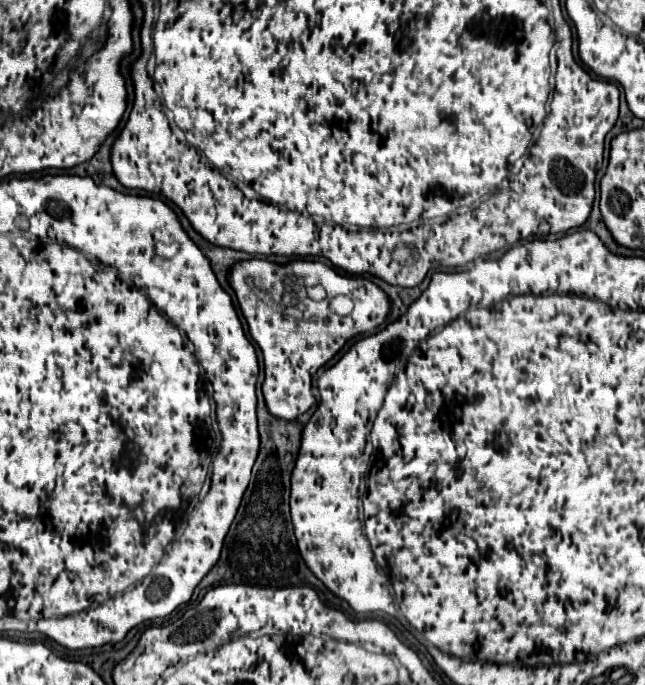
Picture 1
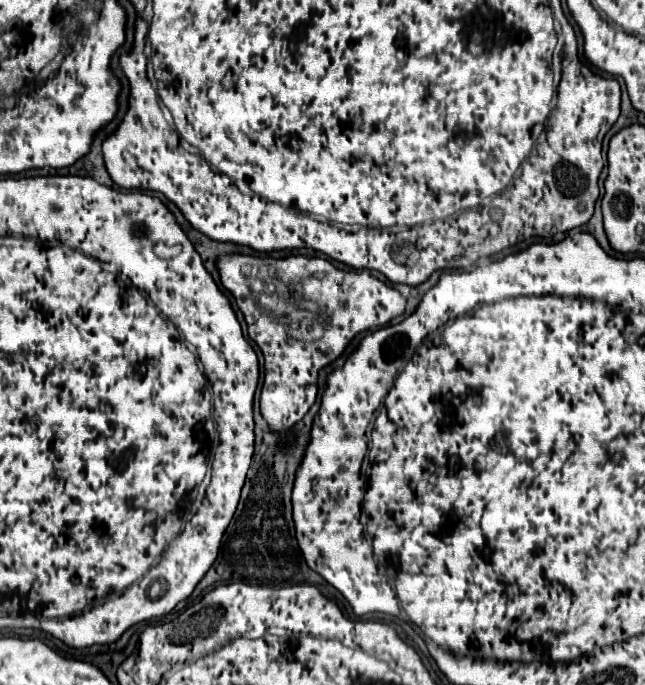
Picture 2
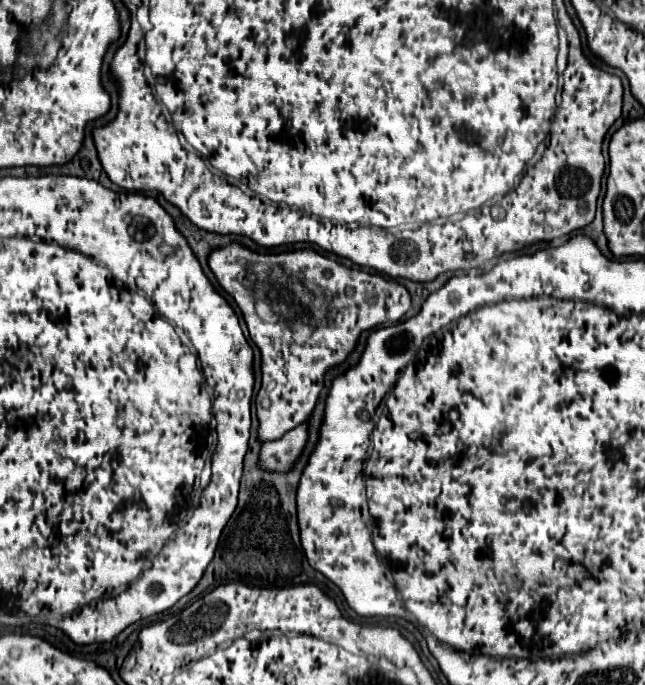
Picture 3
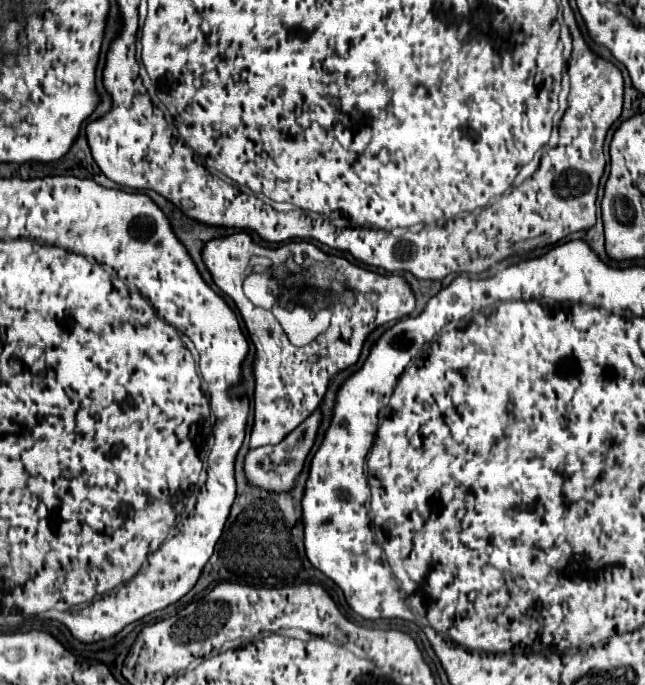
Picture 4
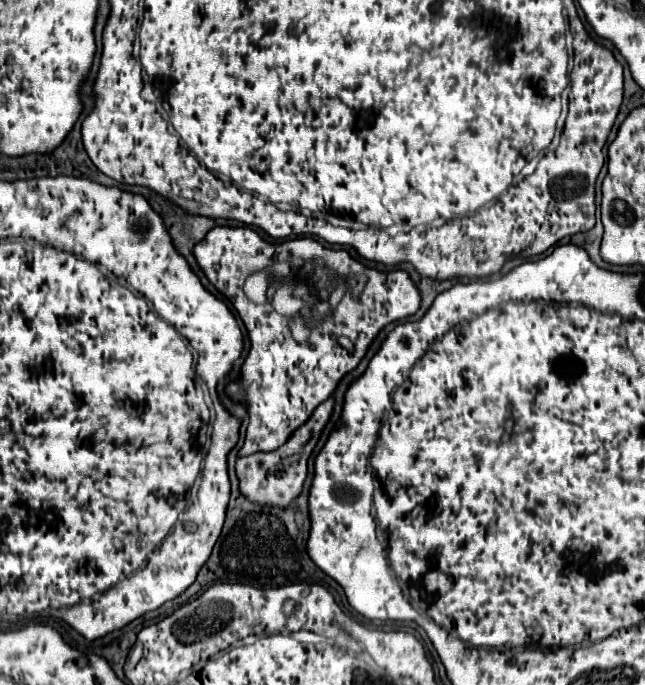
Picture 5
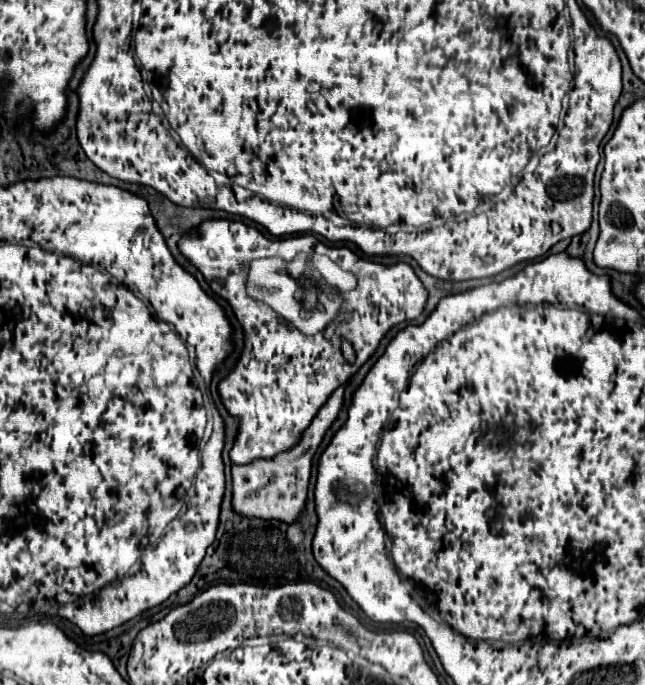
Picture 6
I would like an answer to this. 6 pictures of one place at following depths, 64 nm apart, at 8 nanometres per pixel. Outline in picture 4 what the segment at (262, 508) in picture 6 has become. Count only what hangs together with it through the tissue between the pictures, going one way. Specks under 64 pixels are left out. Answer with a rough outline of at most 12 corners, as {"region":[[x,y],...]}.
{"region":[[318,408],[280,444],[244,456],[248,484],[290,492],[314,446]]}

